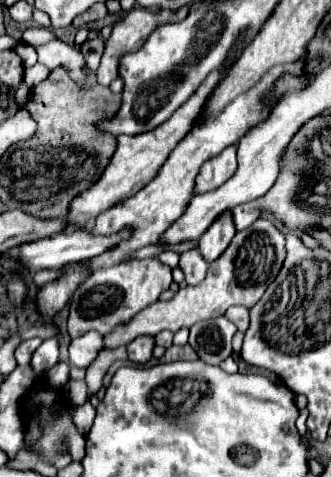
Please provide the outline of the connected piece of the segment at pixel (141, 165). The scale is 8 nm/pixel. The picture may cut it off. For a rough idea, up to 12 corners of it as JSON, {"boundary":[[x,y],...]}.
{"boundary":[[209,73],[165,125],[119,135],[101,179],[73,199],[73,227],[133,197],[203,117]]}

